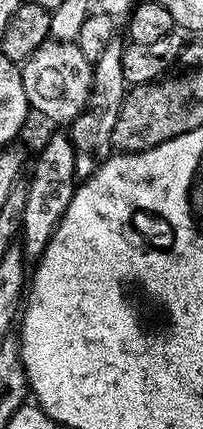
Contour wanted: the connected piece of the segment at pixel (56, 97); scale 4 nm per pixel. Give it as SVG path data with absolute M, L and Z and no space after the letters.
M47 39L31 58L22 61L21 77L30 109L65 126L73 122L89 101L93 88L93 65L91 60L84 57L76 41Z

